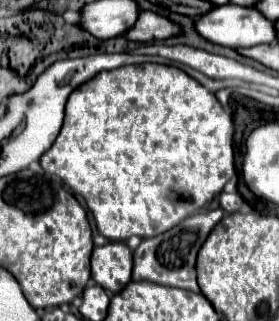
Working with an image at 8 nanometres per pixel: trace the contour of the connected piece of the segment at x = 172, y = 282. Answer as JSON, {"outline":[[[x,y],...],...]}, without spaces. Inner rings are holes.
{"outline":[[[210,210],[210,212],[198,212],[194,216],[184,218],[178,226],[168,230],[166,234],[154,236],[154,238],[144,238],[140,246],[134,250],[134,270],[132,270],[132,280],[150,280],[156,284],[164,286],[176,286],[184,288],[190,292],[198,292],[196,284],[196,254],[200,246],[204,244],[206,236],[210,230],[222,220],[224,210]]]}

